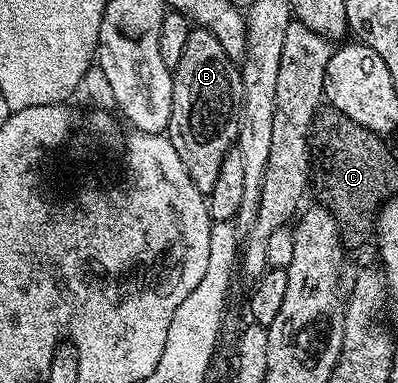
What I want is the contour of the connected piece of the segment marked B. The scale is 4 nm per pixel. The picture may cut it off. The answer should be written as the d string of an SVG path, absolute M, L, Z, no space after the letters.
M194 27L187 46L183 46L183 58L179 58L179 66L172 73L173 101L167 135L179 154L179 162L183 162L188 177L195 182L195 190L207 194L215 187L219 166L223 166L226 153L236 145L243 123L245 91L241 70L227 58L227 50L219 46L219 38L213 32Z

